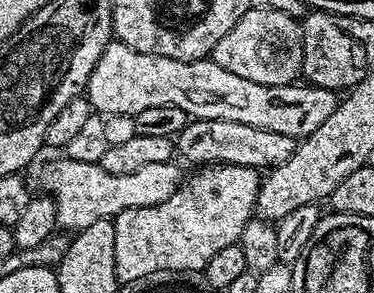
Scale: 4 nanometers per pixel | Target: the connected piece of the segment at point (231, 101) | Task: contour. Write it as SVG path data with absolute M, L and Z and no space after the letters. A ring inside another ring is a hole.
M116 40L110 42L107 49L104 50L103 56L99 58L98 64L89 77L87 97L94 111L105 116L135 116L144 109L171 104L172 107L182 108L193 120L235 121L240 124L249 124L254 128L279 132L280 135L293 137L296 140L311 136L335 112L339 103L339 94L336 90L308 84L286 84L284 86L255 84L255 80L243 80L243 76L235 76L235 72L227 72L227 68L219 68L219 64L215 64L211 58L191 62L173 60L171 57L141 53Z

